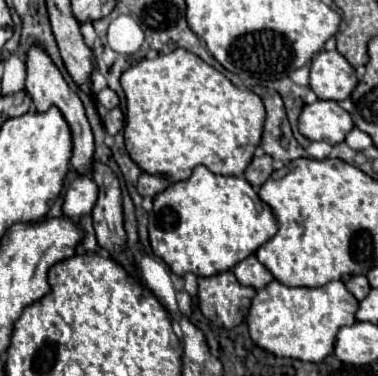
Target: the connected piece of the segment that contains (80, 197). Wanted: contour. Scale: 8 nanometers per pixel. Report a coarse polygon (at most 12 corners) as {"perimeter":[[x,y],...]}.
{"perimeter":[[80,176],[64,194],[62,212],[82,218],[92,212],[98,188]]}

